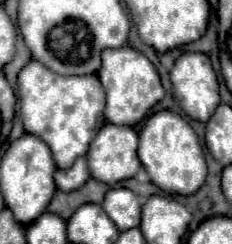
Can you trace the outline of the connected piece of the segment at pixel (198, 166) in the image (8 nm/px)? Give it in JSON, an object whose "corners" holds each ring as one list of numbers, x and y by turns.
{"corners":[[158,111,148,117,140,131,138,159,148,171,152,183,168,193,192,195,202,187,206,179,206,161,198,137,194,129,188,125,188,121,184,121,180,115,172,111]]}

